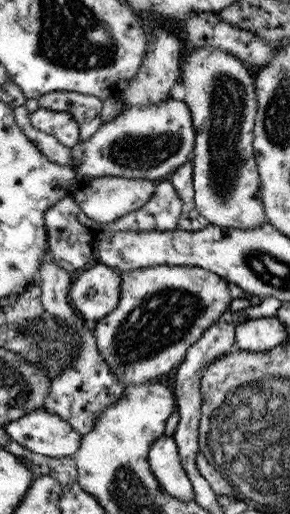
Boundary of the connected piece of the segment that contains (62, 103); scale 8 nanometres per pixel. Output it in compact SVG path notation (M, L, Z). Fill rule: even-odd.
M55 90L42 94L36 101L38 108L70 114L80 127L79 140L87 140L102 124L102 99L99 97Z

